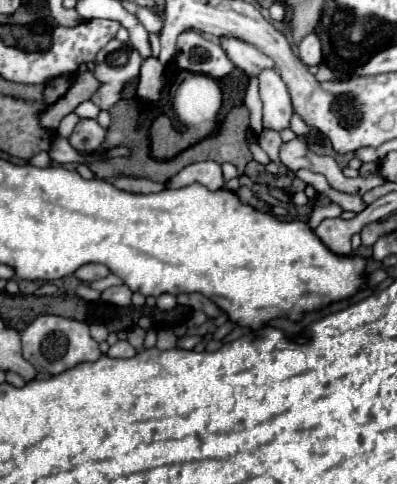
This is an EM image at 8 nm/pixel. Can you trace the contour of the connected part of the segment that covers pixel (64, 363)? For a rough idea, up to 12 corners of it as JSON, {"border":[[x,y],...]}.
{"border":[[38,316],[22,354],[42,374],[102,356],[88,324]]}

